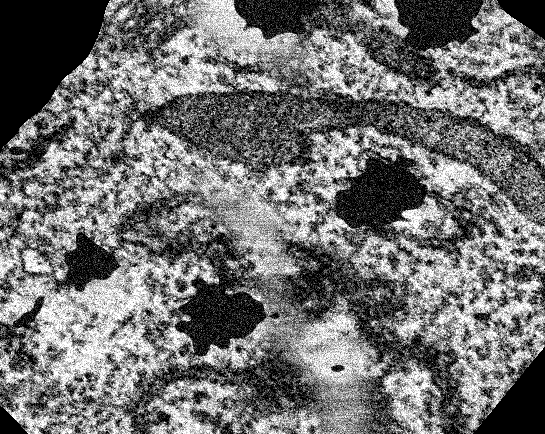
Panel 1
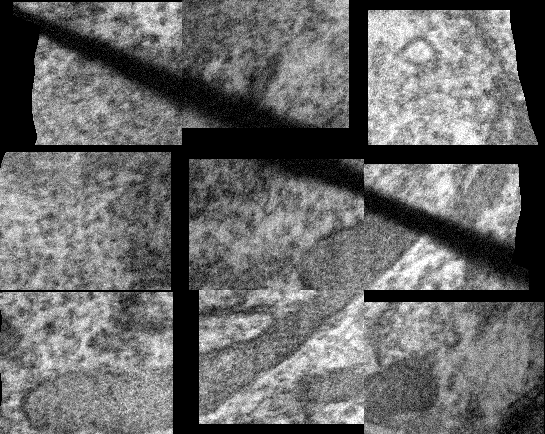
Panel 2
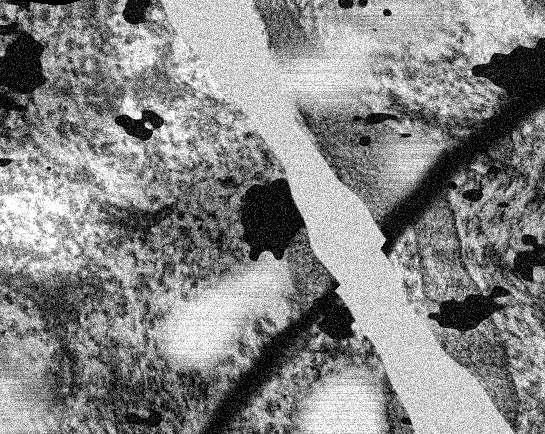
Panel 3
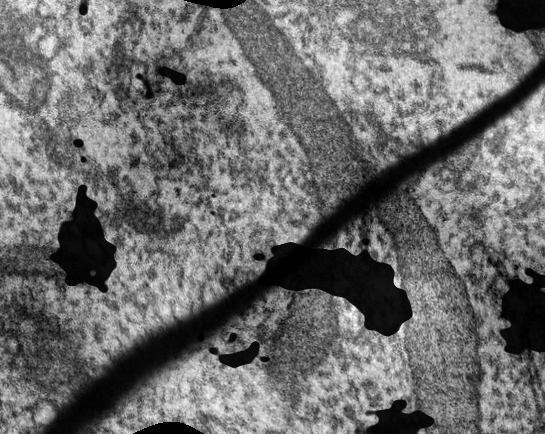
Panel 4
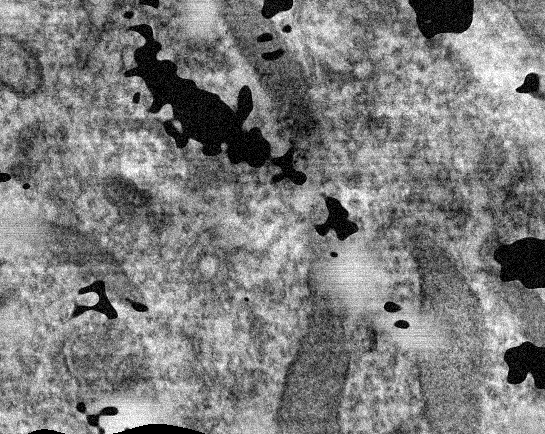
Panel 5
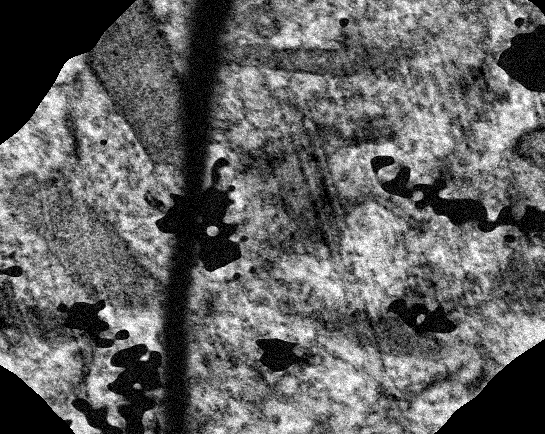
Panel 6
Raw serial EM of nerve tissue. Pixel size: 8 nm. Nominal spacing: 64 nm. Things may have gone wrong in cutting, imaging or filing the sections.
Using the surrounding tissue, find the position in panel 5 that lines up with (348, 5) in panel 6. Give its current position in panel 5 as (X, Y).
(56, 301)

